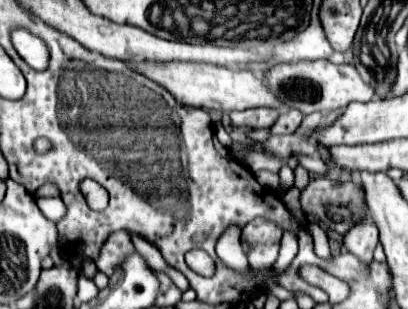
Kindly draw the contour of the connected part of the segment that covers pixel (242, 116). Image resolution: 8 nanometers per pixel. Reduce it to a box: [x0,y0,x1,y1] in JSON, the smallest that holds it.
[230,107,278,129]

